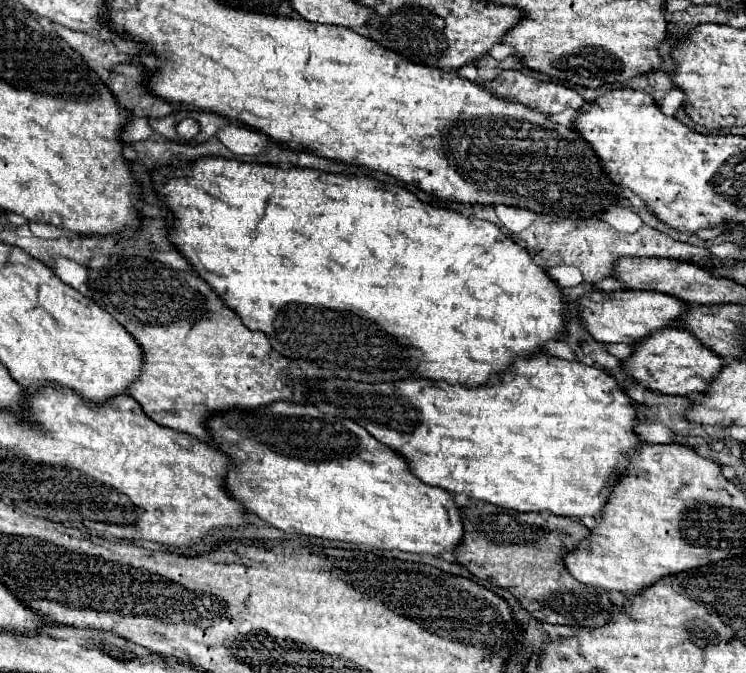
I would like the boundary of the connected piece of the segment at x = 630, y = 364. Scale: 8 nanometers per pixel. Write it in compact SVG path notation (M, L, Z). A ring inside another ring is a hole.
M665 329L653 335L653 339L645 339L645 343L635 345L635 353L623 361L627 373L639 381L643 387L687 397L691 393L705 393L711 381L723 369L723 359L715 355L709 347L705 347L695 335L687 329ZM681 339L681 341L679 341Z

